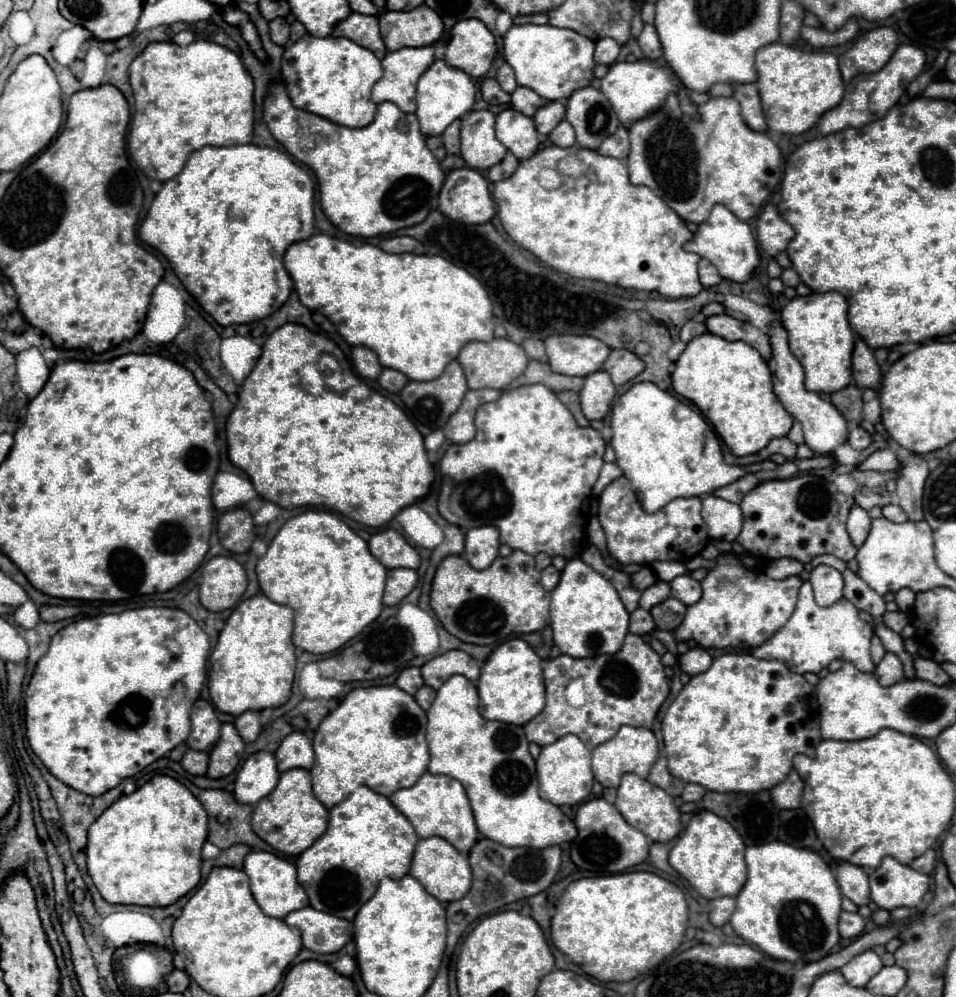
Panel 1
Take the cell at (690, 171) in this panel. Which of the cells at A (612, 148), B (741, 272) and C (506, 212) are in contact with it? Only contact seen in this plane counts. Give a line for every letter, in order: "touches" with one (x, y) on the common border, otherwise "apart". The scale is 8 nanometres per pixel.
A: touches (629, 144)
B: touches (727, 209)
C: touches (653, 193)

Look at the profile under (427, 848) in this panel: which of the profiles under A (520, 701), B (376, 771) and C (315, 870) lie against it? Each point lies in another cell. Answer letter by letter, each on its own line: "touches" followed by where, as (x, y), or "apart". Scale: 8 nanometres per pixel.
A: apart
B: apart
C: touches (414, 850)

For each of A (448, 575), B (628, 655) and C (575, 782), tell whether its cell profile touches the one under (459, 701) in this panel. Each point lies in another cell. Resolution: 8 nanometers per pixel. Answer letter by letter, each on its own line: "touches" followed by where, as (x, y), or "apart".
A: apart
B: touches (525, 735)
C: touches (538, 788)

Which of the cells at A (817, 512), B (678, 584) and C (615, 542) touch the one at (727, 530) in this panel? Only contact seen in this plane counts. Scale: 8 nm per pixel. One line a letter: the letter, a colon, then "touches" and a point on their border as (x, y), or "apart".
A: touches (742, 521)
B: apart
C: touches (704, 521)

